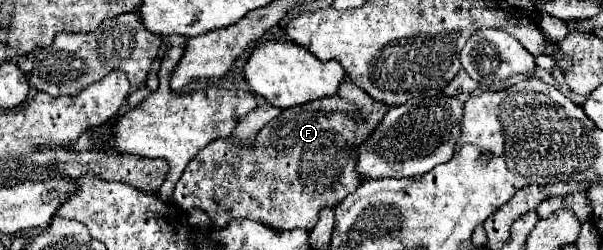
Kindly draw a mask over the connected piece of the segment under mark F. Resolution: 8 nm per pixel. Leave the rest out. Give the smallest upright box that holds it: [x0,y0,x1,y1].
[173,80,385,230]

